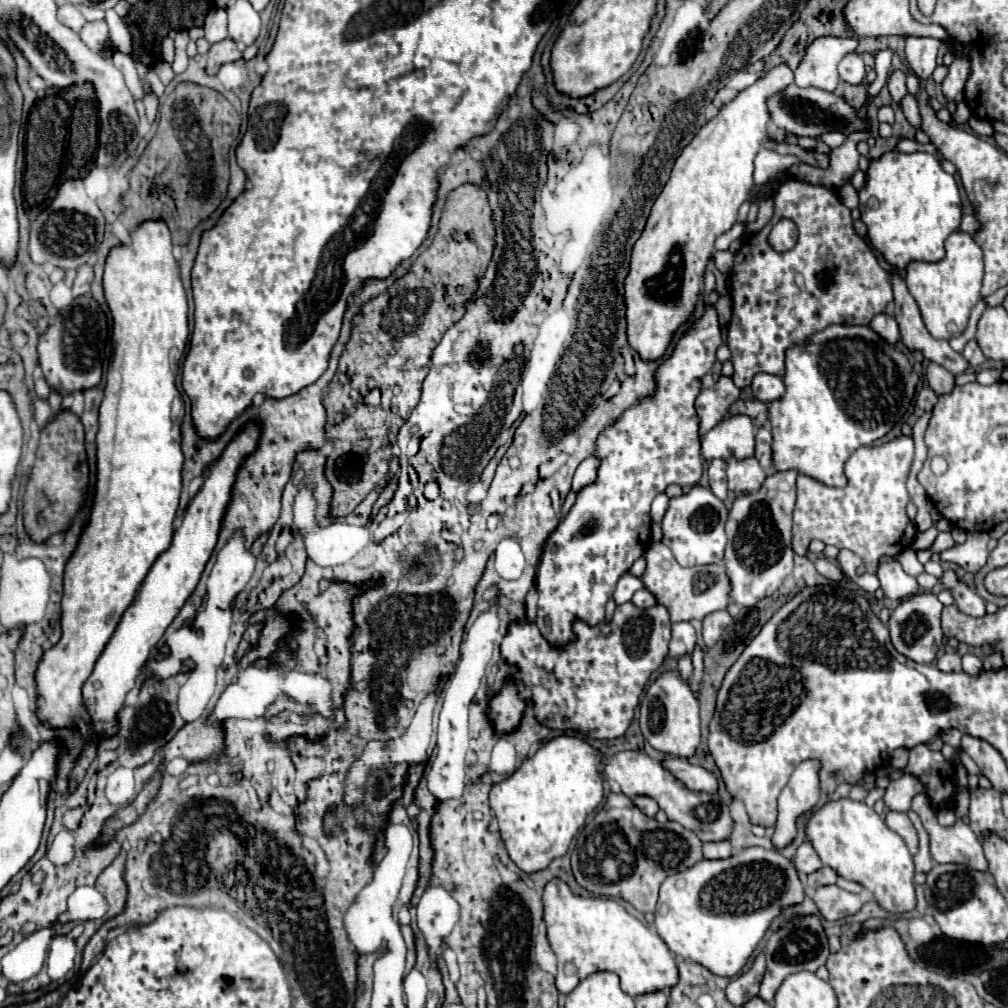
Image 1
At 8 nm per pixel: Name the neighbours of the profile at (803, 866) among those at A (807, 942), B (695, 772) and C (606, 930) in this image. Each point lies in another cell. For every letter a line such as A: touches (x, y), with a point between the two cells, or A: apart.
A: apart
B: apart
C: apart

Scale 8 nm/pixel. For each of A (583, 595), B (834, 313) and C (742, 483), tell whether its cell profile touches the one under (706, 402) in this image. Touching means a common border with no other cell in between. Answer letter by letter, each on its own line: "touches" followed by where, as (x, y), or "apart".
A: touches (696, 411)
B: touches (735, 384)
C: apart

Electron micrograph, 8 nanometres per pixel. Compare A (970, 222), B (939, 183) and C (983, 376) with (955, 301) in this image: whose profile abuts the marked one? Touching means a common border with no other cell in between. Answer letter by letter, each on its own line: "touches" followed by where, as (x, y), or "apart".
A: touches (966, 232)
B: touches (938, 259)
C: apart

